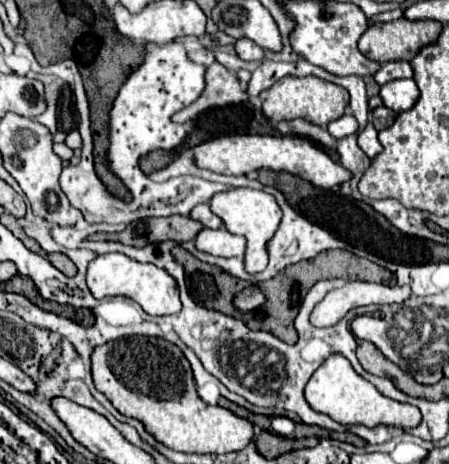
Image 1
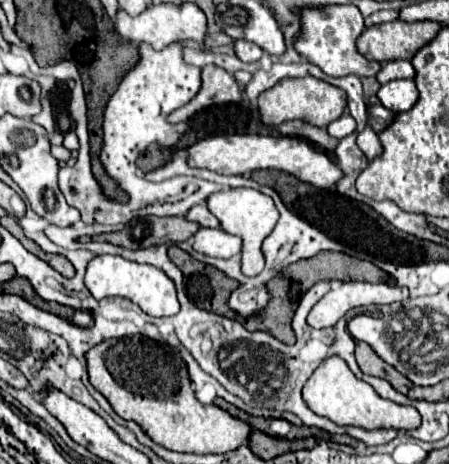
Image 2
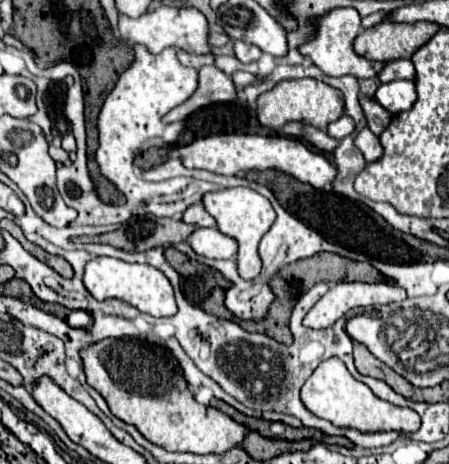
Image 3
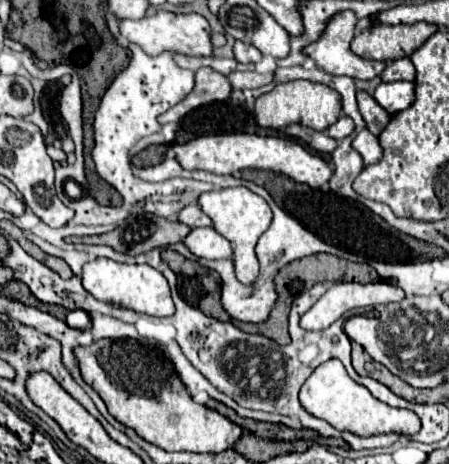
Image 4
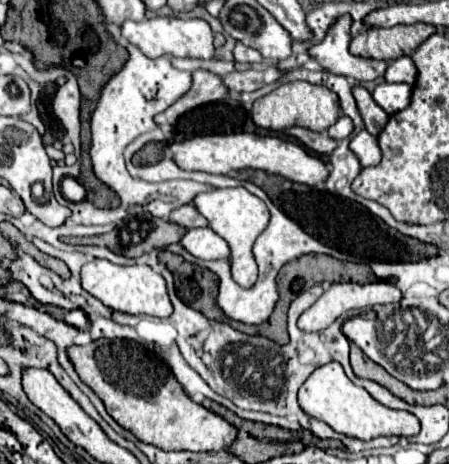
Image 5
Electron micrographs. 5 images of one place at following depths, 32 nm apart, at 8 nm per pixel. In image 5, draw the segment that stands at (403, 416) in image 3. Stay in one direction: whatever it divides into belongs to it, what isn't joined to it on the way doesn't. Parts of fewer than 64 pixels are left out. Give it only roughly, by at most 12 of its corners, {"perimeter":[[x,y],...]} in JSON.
{"perimeter":[[340,362],[318,366],[300,408],[360,440],[416,436],[414,414],[356,386]]}

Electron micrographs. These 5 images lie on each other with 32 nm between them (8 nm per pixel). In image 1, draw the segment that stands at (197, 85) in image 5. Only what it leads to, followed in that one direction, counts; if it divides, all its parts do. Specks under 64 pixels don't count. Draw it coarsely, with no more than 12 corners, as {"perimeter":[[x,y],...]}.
{"perimeter":[[214,62],[206,88],[176,122],[196,120],[210,108],[248,100],[236,72]]}

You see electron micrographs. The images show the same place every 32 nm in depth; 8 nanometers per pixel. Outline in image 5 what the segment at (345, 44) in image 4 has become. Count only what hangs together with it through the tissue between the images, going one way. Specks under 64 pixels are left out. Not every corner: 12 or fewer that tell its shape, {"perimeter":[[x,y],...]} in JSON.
{"perimeter":[[340,16],[308,54],[330,74],[380,78],[388,64],[358,58],[348,44],[352,16]]}

